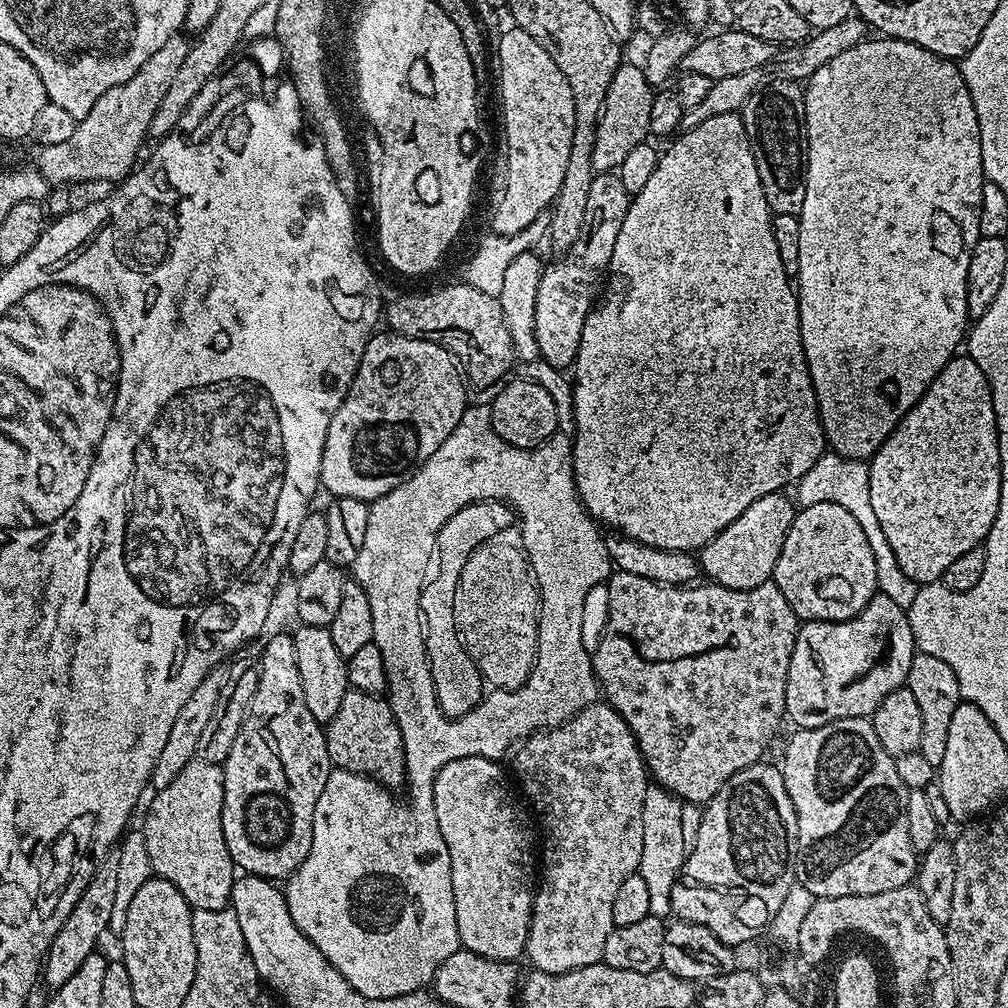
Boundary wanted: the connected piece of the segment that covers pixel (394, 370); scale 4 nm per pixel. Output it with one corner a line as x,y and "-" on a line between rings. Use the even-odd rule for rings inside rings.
373,334
369,336
368,344
364,348
364,353
360,359
358,370
352,379
352,384
348,388
344,399
341,400
338,410
332,415
330,430
326,434
324,453
322,454
320,482
323,491
332,492
331,495
333,497
345,496
346,498
358,498
359,500
371,502
382,498
386,494
390,494
390,490
394,490
401,482
407,480
421,464
426,462
426,458
430,458
430,454
434,454
434,450
438,450
438,446
442,446
442,442
446,442
446,438
450,438
450,434
454,430
454,426
458,426
458,422
462,418
465,408
469,407
470,396
466,391
465,377
462,375
461,369
458,367
452,353
447,348
442,347
440,344
430,342
429,340
419,340
418,338
398,336
395,334
387,335
379,336
379,334

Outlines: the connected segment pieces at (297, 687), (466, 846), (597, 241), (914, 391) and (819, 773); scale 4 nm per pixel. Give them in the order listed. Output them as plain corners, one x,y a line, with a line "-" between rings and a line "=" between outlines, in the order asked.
286,631
272,636
264,644
264,653
258,659
258,686
254,690
254,698
248,703
248,715
244,717
242,726
238,730
238,738
234,738
234,746
230,746
230,754
224,759
224,805
222,806
222,832
226,838
226,846
230,850
233,865
241,873
262,876
265,878
287,878
295,872
303,862
312,841
312,819
314,818
314,806
318,802
318,794
322,794
322,786
328,784
330,774
334,771
334,765
328,753
328,738
325,729
310,714
306,706
306,698
302,698
302,678
298,678
298,662
294,654
294,642
=
484,756
447,762
432,780
431,815
436,816
436,828
448,851
450,895
456,907
461,945
488,960
516,962
519,956
521,959
525,955
524,939
528,936
528,922
532,917
534,885
538,880
538,832
529,809
516,808
517,793
510,780
508,785
498,765
495,759
=
615,171
593,175
590,182
590,198
586,198
586,216
578,238
567,252
553,264
543,265
538,296
534,302
534,338
538,344
538,356
552,368
571,369
576,363
578,346
582,338
582,326
594,307
592,299
596,287
609,271
614,254
614,242
622,222
626,222
626,210
630,203
630,193
622,186
=
866,38
860,44
856,44
850,50
842,50
838,58
830,58
826,66
818,66
812,77
806,82
804,88
804,105
806,106
806,130
808,131
808,173
806,174
806,202
802,202
800,211
800,229
798,230
798,274
794,277
795,287
798,289
800,301
800,333
802,334
802,346
806,354
806,362
810,370
812,385
816,391
816,401
820,407
820,420
824,424
824,434
831,451
838,456
848,456
851,460
867,461
878,449
880,443
892,433
898,426
898,422
909,410
922,398
922,394
934,382
934,378
957,355
956,348
965,343
966,333
970,328
970,317
966,306
966,282
970,270
970,254
974,246
980,240
980,207
982,206
982,190
986,183
984,167
982,166
982,146
980,145
980,127
978,126
978,114
974,110
974,102
970,90
966,86
964,76
960,72
960,65
955,59
939,56
930,50
926,50
917,44
911,44
905,40
891,38
878,38
872,40
=
842,718
817,728
801,728
793,731
788,745
784,748
783,791
788,791
788,800
796,811
796,836
794,832
794,876
814,898
842,898
843,896
869,896
882,894
886,890
898,890
902,886
913,883
918,871
918,853
910,846
910,829
906,822
906,802
910,791
909,785
904,785
900,772
896,769
897,761
886,750
882,750
882,742
878,742
878,734
874,734
871,719

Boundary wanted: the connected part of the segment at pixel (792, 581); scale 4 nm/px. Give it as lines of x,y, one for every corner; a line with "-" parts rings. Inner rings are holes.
818,502
814,506
803,506
797,511
790,526
790,534
786,534
782,554
778,558
775,570
772,571
772,580
778,586
778,590
782,590
786,602
790,602
794,614
804,622
852,620
860,615
878,592
876,559
874,550
870,550
866,530
858,526
858,518
854,518
850,510
842,510
842,506
834,506
834,502

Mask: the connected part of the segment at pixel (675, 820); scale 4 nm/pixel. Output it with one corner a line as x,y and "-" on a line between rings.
659,786
649,787
644,805
642,806
642,858
638,869
640,877
646,881
650,893
650,913
661,918
667,917
672,911
670,894
674,882
680,877
680,867
684,865
686,840
684,844
684,811
685,805
677,800
672,793

